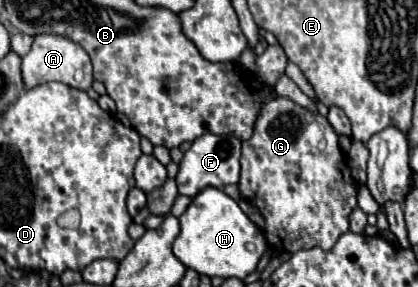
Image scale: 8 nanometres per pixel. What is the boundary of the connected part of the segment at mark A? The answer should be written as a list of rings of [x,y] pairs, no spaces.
[[[40,34],[34,38],[30,52],[22,58],[22,78],[24,78],[26,88],[34,88],[38,84],[58,80],[78,90],[88,90],[94,80],[92,64],[90,64],[86,50],[80,44],[72,42],[70,38],[64,38],[58,34]]]

